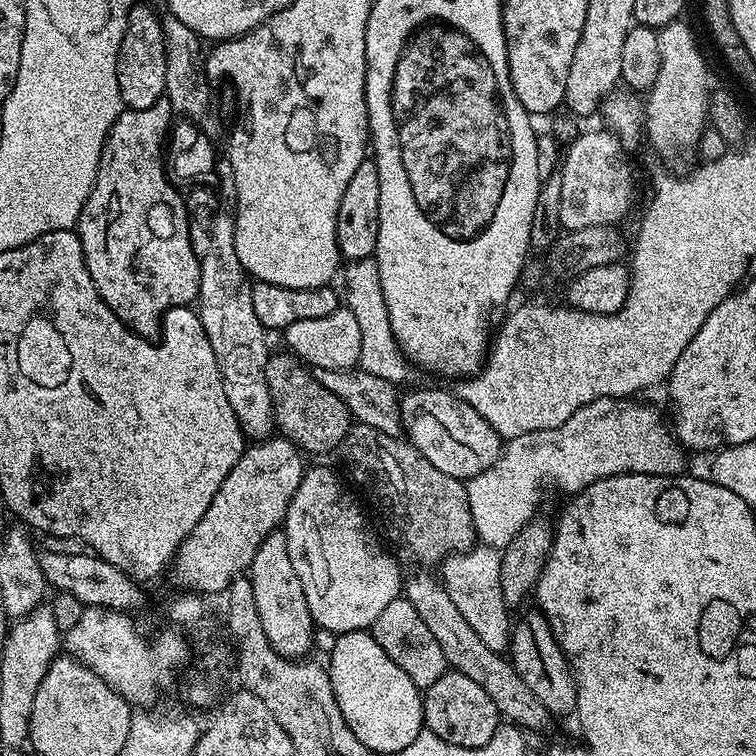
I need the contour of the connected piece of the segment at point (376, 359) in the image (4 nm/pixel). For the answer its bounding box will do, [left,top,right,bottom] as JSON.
[343,258,410,386]

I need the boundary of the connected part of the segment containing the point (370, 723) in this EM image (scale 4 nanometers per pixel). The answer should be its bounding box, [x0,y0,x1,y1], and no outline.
[327,630,424,754]

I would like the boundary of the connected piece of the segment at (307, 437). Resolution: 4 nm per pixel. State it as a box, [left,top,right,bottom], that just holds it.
[266,350,354,453]

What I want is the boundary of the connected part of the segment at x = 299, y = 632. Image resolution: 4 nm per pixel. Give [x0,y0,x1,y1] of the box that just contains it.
[246,530,314,658]

